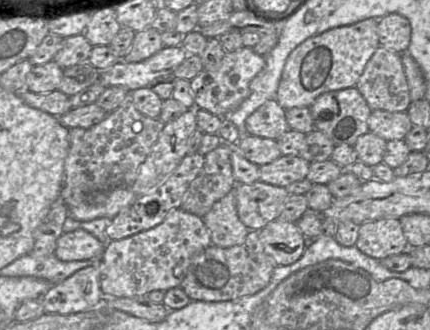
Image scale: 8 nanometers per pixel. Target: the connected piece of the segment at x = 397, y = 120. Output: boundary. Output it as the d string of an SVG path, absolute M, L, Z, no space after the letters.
M374 110L368 118L369 132L386 141L402 140L413 127L407 111Z

